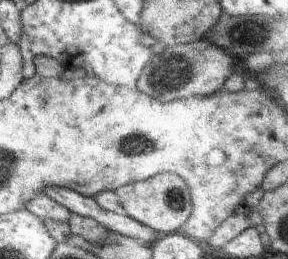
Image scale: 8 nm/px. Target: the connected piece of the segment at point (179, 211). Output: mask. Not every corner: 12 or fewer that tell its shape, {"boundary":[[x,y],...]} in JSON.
{"boundary":[[158,173],[120,187],[132,219],[164,234],[190,215],[182,177]]}

